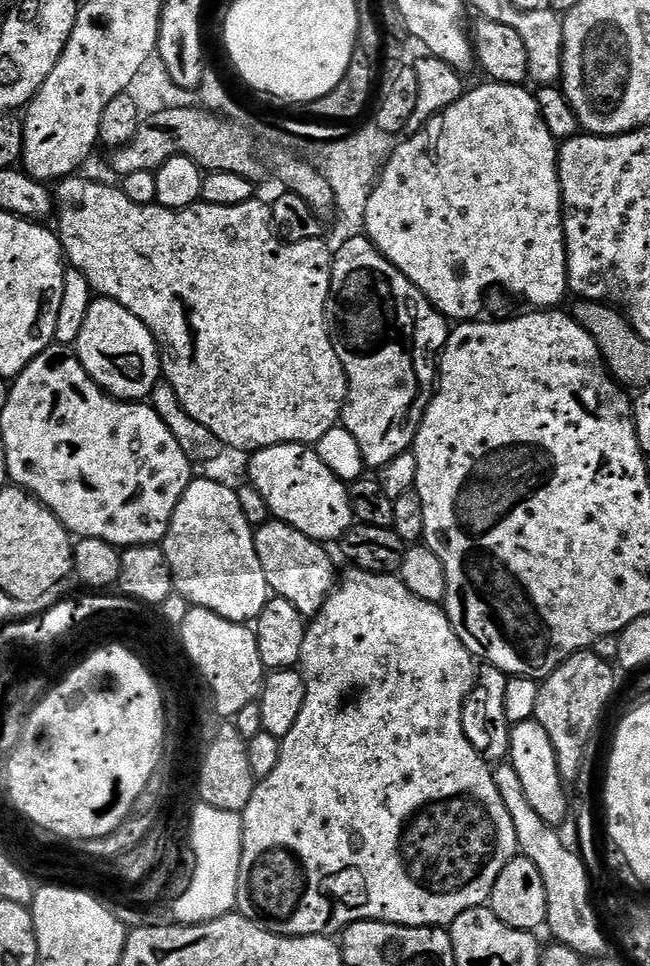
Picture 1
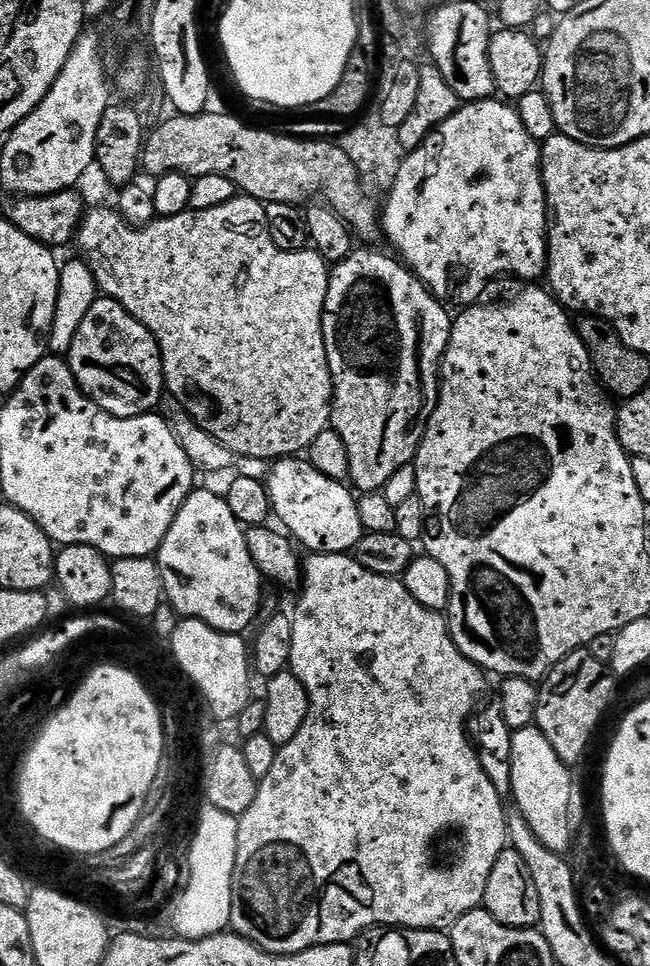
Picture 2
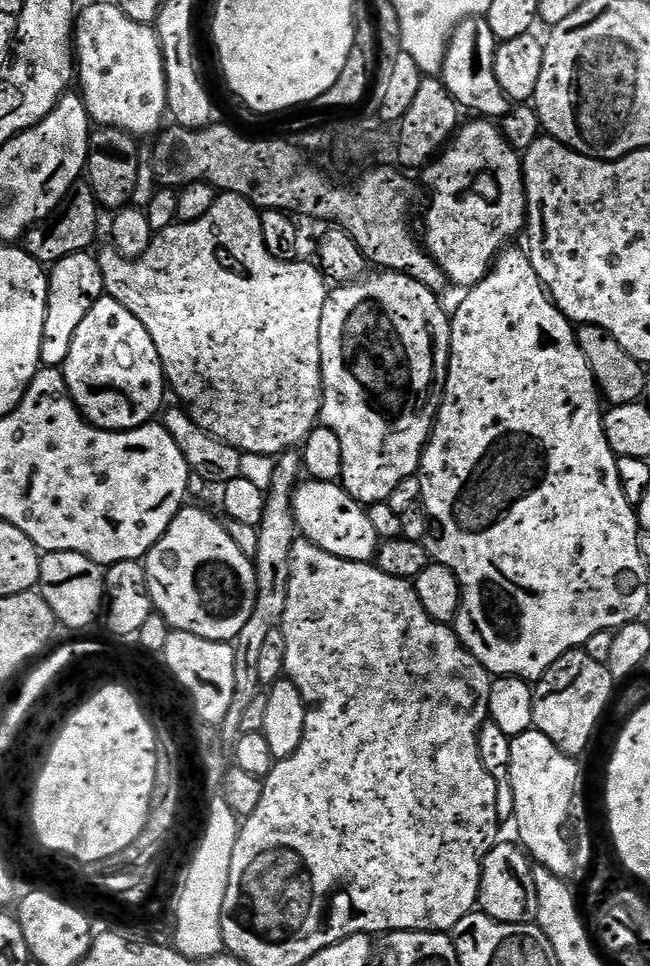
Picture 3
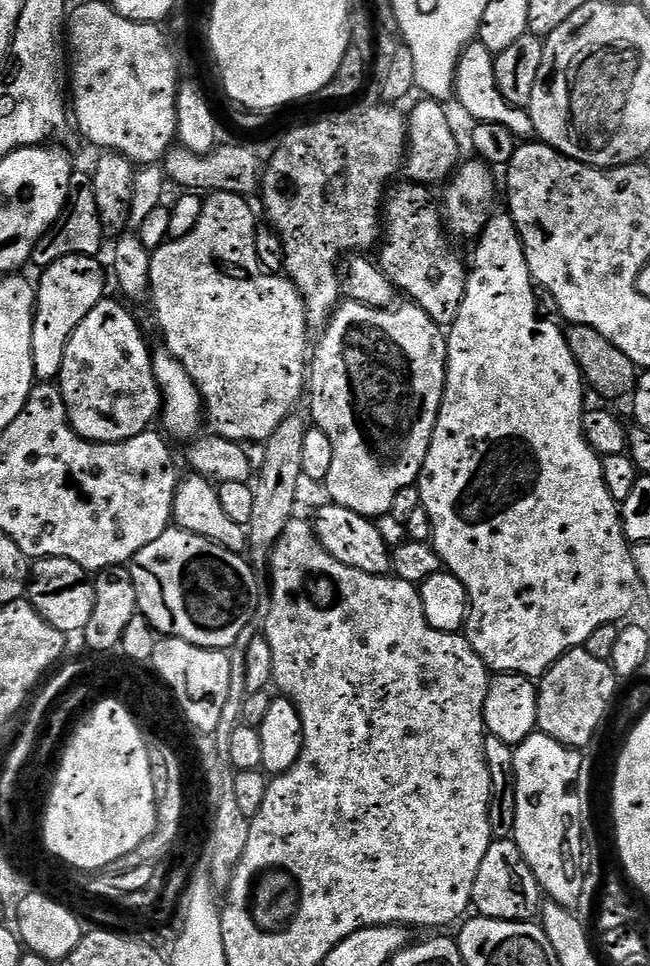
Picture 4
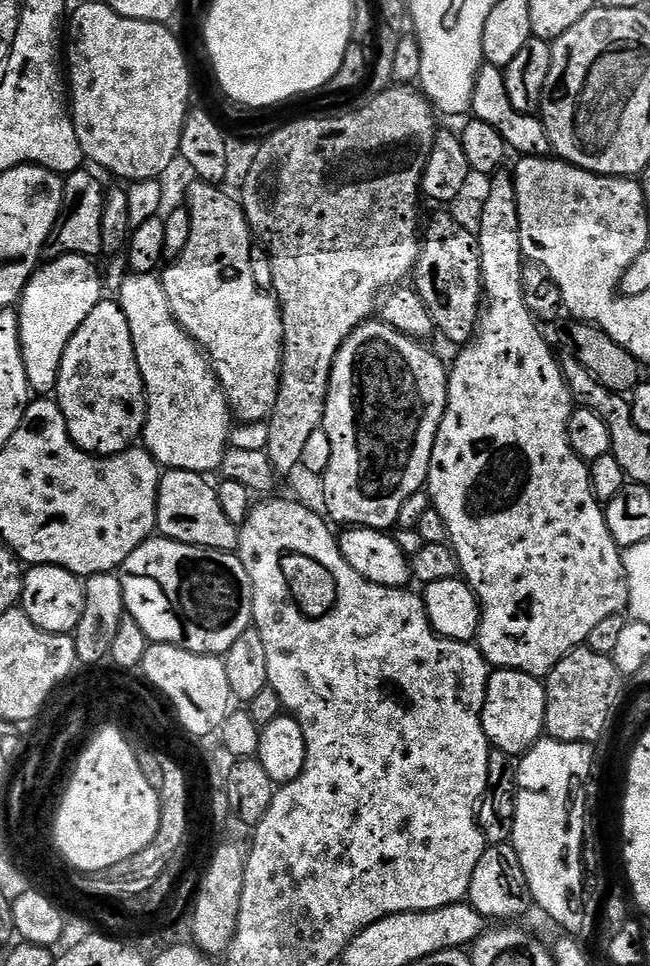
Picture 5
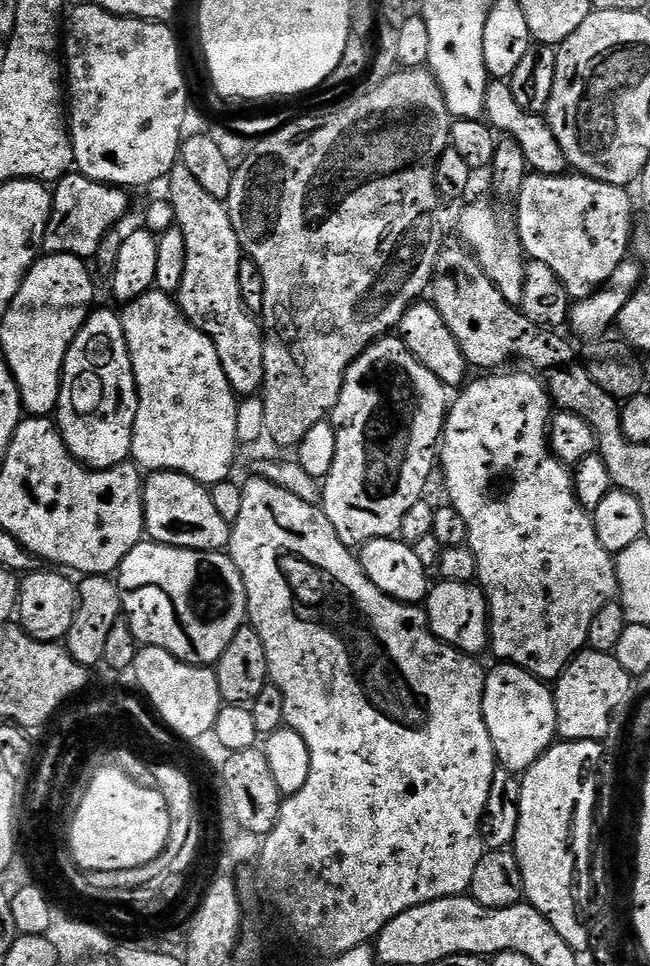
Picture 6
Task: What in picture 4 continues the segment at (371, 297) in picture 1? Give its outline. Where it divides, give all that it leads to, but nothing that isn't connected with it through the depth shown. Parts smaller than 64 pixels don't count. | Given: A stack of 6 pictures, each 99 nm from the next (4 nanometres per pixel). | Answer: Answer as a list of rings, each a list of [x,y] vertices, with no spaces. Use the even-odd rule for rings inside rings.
[[[344,302],[337,307],[336,311],[332,313],[332,319],[328,321],[326,327],[319,333],[320,345],[315,345],[314,355],[310,360],[310,379],[306,385],[307,391],[310,393],[310,400],[312,396],[312,420],[311,423],[315,427],[322,430],[322,434],[326,434],[326,438],[330,438],[330,446],[334,446],[334,462],[330,462],[330,474],[323,480],[323,487],[328,487],[327,499],[331,503],[338,506],[346,506],[346,510],[354,510],[354,514],[362,514],[369,518],[379,518],[387,516],[391,513],[394,506],[394,500],[398,498],[398,494],[402,494],[402,490],[413,487],[420,479],[420,471],[424,469],[424,463],[426,462],[426,454],[430,450],[430,442],[432,441],[432,435],[434,434],[434,426],[438,422],[438,414],[440,413],[440,407],[444,401],[444,387],[446,386],[446,370],[448,369],[448,337],[445,329],[434,322],[434,318],[430,318],[430,314],[426,314],[426,310],[422,310],[416,304],[411,302],[404,302],[399,306],[393,306],[390,308],[371,308],[365,304],[353,304],[351,302]]]

